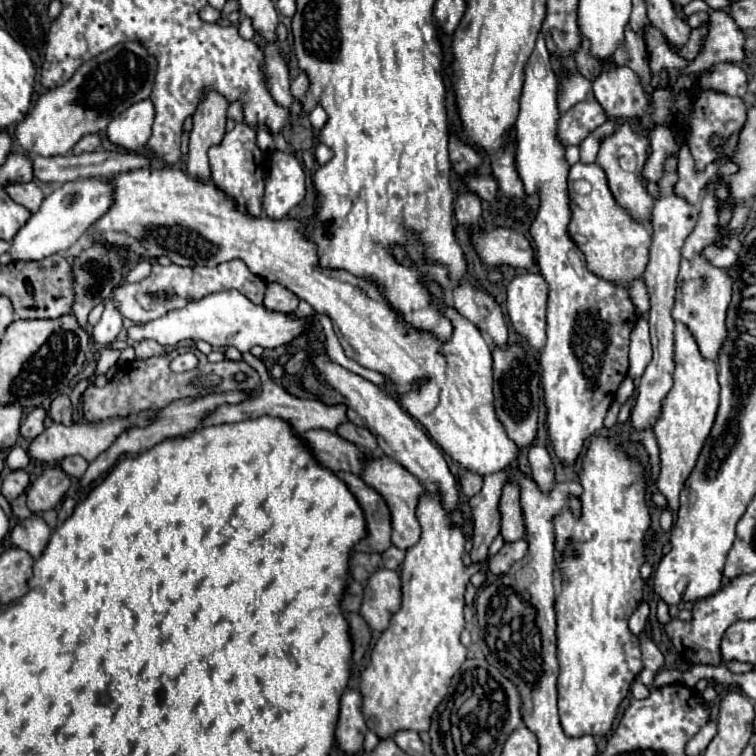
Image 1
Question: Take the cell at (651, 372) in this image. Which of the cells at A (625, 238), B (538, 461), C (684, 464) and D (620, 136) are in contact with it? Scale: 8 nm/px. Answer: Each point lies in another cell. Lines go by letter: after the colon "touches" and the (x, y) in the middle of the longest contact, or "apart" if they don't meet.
A: touches (648, 250)
B: apart
C: touches (672, 377)
D: touches (650, 210)

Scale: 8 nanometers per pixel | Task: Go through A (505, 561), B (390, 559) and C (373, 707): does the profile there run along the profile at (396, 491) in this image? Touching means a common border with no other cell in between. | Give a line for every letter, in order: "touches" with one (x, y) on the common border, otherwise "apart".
A: apart
B: touches (399, 548)
C: touches (418, 523)

